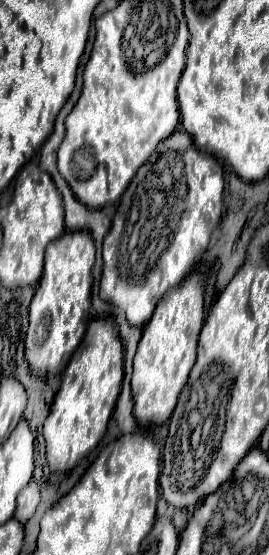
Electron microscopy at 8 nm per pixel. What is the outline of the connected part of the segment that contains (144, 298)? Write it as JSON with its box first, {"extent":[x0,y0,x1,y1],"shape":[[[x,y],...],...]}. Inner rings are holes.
{"extent":[99,132,223,326],"shape":[[[175,132],[163,140],[149,162],[139,168],[105,236],[99,290],[105,302],[125,312],[131,326],[143,326],[153,316],[159,298],[195,270],[209,246],[211,232],[223,218],[223,188],[219,162],[199,152],[185,132]],[[167,150],[185,150],[185,166]]]}

